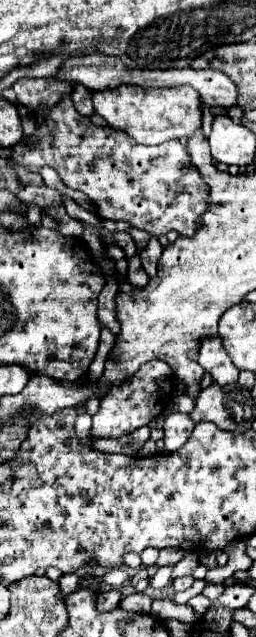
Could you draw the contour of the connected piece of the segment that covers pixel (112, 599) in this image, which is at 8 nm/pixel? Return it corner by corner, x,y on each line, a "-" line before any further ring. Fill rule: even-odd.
112,588
112,590
108,590
108,592
98,594
98,606
100,606
100,610
114,610
114,608
118,606
120,598
122,598
120,590

